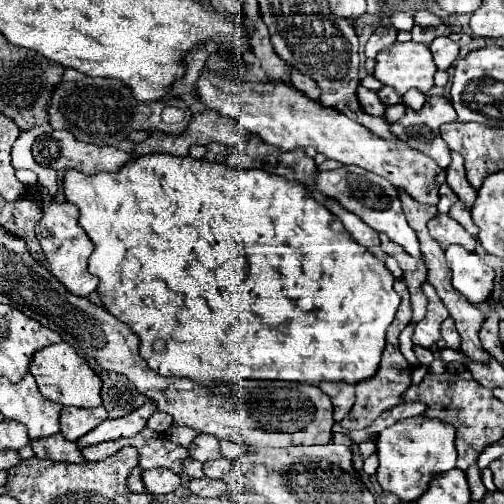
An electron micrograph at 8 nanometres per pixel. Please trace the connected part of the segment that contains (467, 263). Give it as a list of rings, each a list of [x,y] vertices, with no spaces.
[[[460,245],[446,249],[446,263],[452,271],[452,285],[470,301],[480,303],[492,291],[494,269],[488,267],[480,255],[466,251]]]

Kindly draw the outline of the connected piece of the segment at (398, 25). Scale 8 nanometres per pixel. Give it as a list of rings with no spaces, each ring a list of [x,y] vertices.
[[[407,11],[402,13],[393,14],[389,18],[393,27],[399,31],[411,31],[414,25],[414,19],[412,14],[408,14]]]

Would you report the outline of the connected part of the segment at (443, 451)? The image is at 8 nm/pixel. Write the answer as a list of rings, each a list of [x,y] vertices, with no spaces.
[[[430,417],[404,419],[384,429],[376,437],[376,449],[380,459],[376,471],[378,483],[384,491],[396,495],[400,501],[418,501],[438,473],[456,467],[452,425]]]

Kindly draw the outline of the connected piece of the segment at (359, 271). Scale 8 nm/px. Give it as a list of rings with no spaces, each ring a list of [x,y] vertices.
[[[142,155],[128,161],[116,173],[98,171],[86,175],[76,169],[64,173],[64,197],[68,203],[78,207],[78,223],[94,243],[88,269],[100,279],[98,291],[104,295],[104,305],[120,321],[130,325],[140,337],[140,355],[160,375],[190,377],[200,385],[212,385],[214,381],[244,381],[244,379],[280,379],[318,385],[320,381],[348,381],[358,383],[376,373],[382,349],[386,345],[386,329],[394,321],[400,305],[400,297],[392,289],[392,275],[386,265],[376,259],[368,249],[352,241],[352,235],[344,229],[342,221],[332,215],[324,203],[308,191],[306,185],[288,181],[280,175],[264,169],[234,171],[222,163],[212,163],[194,157],[174,155]]]

